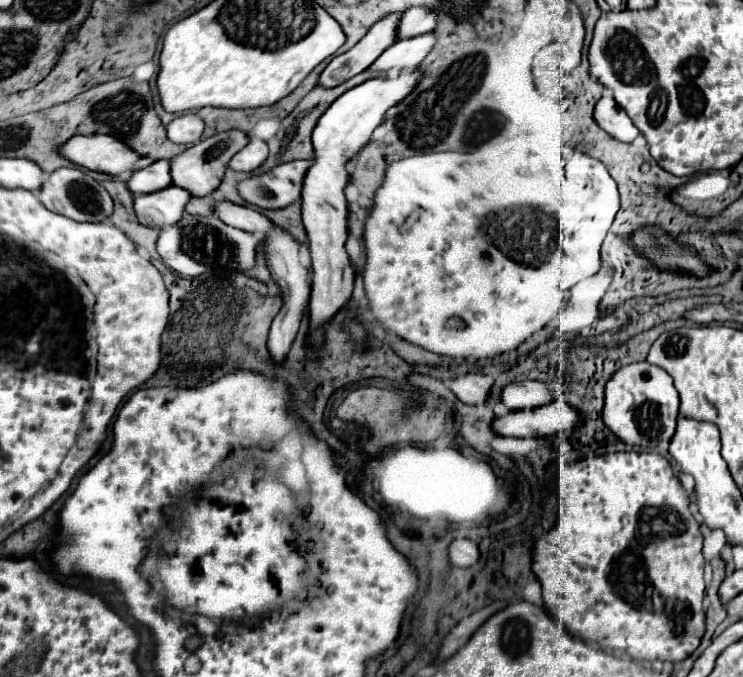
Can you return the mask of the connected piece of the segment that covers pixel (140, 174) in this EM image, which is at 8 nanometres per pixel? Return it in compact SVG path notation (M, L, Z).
M158 160L144 170L138 170L128 180L128 186L136 194L148 194L170 186L170 160Z

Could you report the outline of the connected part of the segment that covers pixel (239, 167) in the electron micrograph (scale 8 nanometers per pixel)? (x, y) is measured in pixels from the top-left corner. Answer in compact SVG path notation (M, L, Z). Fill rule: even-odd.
M252 136L250 144L230 160L228 168L236 172L254 172L266 162L266 158L268 158L268 144Z

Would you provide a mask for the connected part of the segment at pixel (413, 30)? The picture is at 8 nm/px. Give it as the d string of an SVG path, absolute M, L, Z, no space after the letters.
M412 6L402 16L398 38L412 38L414 34L432 32L436 28L436 24L438 24L438 14L436 12L432 12L428 8Z

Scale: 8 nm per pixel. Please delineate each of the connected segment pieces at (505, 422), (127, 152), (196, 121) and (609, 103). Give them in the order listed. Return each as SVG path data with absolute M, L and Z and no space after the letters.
M552 400L542 408L514 410L492 420L492 430L498 436L514 438L544 438L554 436L560 430L578 426L580 414L562 400Z
M72 136L66 144L58 146L58 152L76 166L110 176L130 170L140 160L138 152L114 136Z
M182 114L168 126L168 138L178 144L196 144L204 134L204 122L196 114Z
M604 94L598 100L598 104L594 108L594 120L612 138L616 138L620 142L626 142L626 144L632 142L640 134L640 130L632 124L632 120L628 118L628 114L608 94Z

